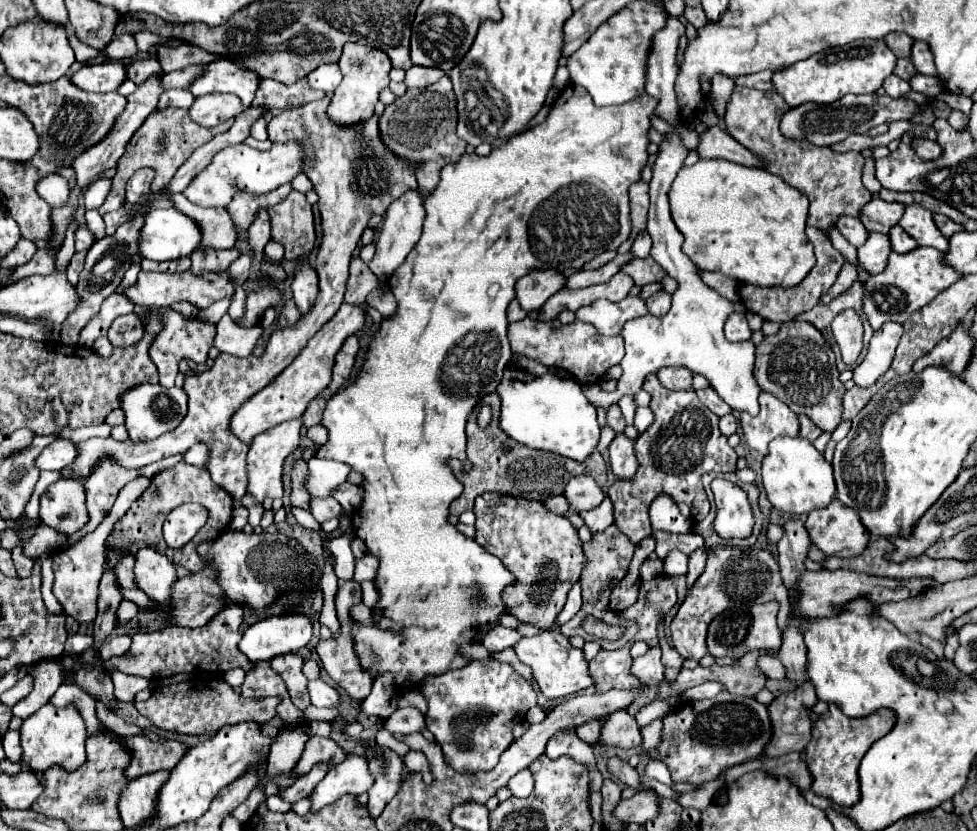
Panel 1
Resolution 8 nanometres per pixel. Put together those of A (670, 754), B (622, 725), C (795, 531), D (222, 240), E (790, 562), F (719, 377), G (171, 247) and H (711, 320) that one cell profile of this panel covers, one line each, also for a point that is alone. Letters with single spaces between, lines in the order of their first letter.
A
B
C E
D
F H
G

